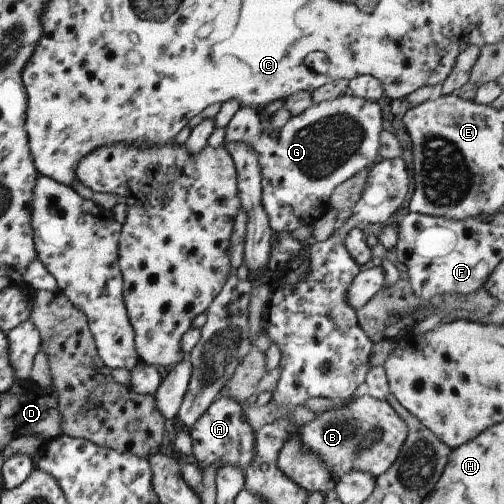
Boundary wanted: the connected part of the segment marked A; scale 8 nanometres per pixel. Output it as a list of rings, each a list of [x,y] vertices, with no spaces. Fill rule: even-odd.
[[[220,394],[217,399],[208,407],[208,410],[196,420],[192,426],[192,460],[196,466],[204,471],[204,468],[210,466],[217,460],[221,460],[221,466],[238,466],[242,472],[252,464],[254,460],[256,432],[250,428],[246,420],[245,412],[242,410],[242,404],[234,398],[228,398],[226,394]]]

